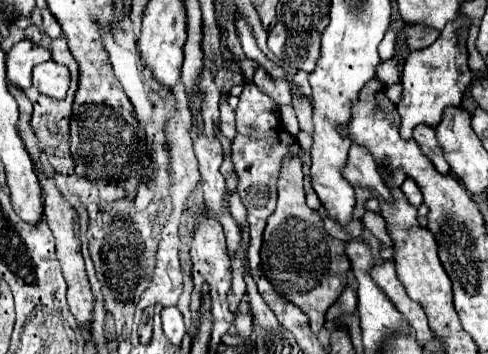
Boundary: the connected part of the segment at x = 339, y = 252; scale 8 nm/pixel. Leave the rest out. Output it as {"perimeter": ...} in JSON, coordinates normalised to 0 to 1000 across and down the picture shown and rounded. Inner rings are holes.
{"perimeter":[[[586,441],[570,503],[570,582],[549,616],[537,689],[537,751],[561,814],[611,870],[619,870],[639,910],[639,938],[656,938],[664,887],[693,847],[709,814],[717,729],[709,723],[709,684],[668,661],[648,593],[631,588],[623,559],[623,492],[615,441]]]}

